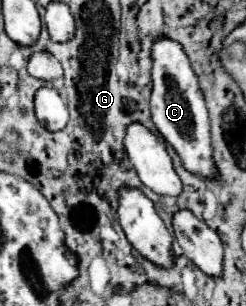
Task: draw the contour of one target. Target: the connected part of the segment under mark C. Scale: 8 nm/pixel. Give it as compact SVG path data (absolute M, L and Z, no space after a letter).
M156 37L152 43L152 121L164 139L176 149L182 159L184 169L200 175L214 177L212 145L210 145L210 123L204 93L198 85L198 77L190 65L188 55L184 53L178 41L168 37Z

